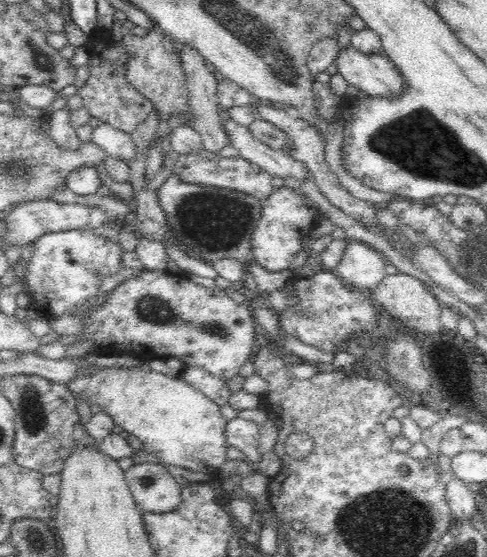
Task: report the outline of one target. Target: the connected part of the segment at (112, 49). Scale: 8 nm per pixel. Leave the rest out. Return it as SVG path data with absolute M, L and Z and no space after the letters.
M95 28L89 33L88 41L84 45L89 55L88 66L91 69L89 79L78 90L78 95L83 99L84 107L89 111L92 119L97 118L102 123L131 134L141 121L155 108L142 93L127 83L127 61L129 58L126 48L112 41L109 30Z

